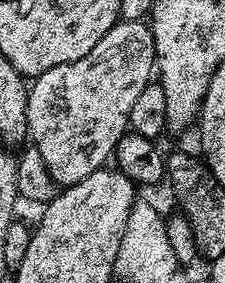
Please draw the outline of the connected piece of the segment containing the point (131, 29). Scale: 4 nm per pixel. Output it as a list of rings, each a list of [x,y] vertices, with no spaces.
[[[121,20],[94,44],[94,48],[90,48],[90,52],[86,52],[86,56],[82,56],[82,60],[58,64],[58,68],[35,75],[28,91],[28,138],[42,156],[57,187],[73,186],[96,170],[105,169],[107,162],[104,161],[115,155],[118,140],[129,133],[130,108],[134,108],[142,88],[153,81],[155,70],[156,49],[151,25],[144,20]]]

